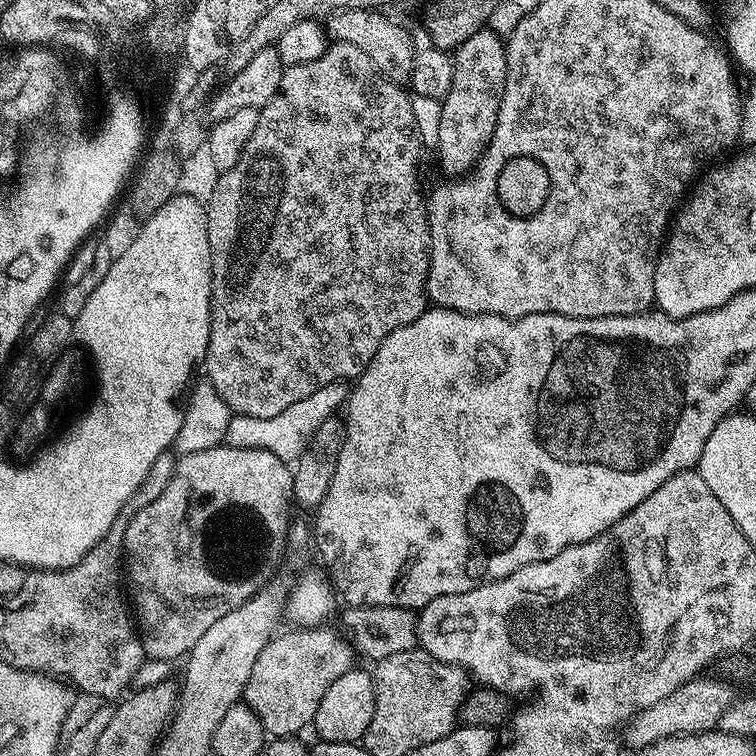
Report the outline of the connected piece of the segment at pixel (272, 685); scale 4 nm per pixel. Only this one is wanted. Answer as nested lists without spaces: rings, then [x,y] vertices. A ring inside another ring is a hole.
[[[300,626],[295,630],[273,636],[262,654],[258,654],[258,662],[250,670],[250,682],[244,687],[243,703],[258,714],[265,733],[272,738],[292,738],[307,724],[309,727],[326,690],[354,667],[351,645],[328,626]]]

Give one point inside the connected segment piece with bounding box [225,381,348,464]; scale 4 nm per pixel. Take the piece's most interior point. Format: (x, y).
(286, 434)

